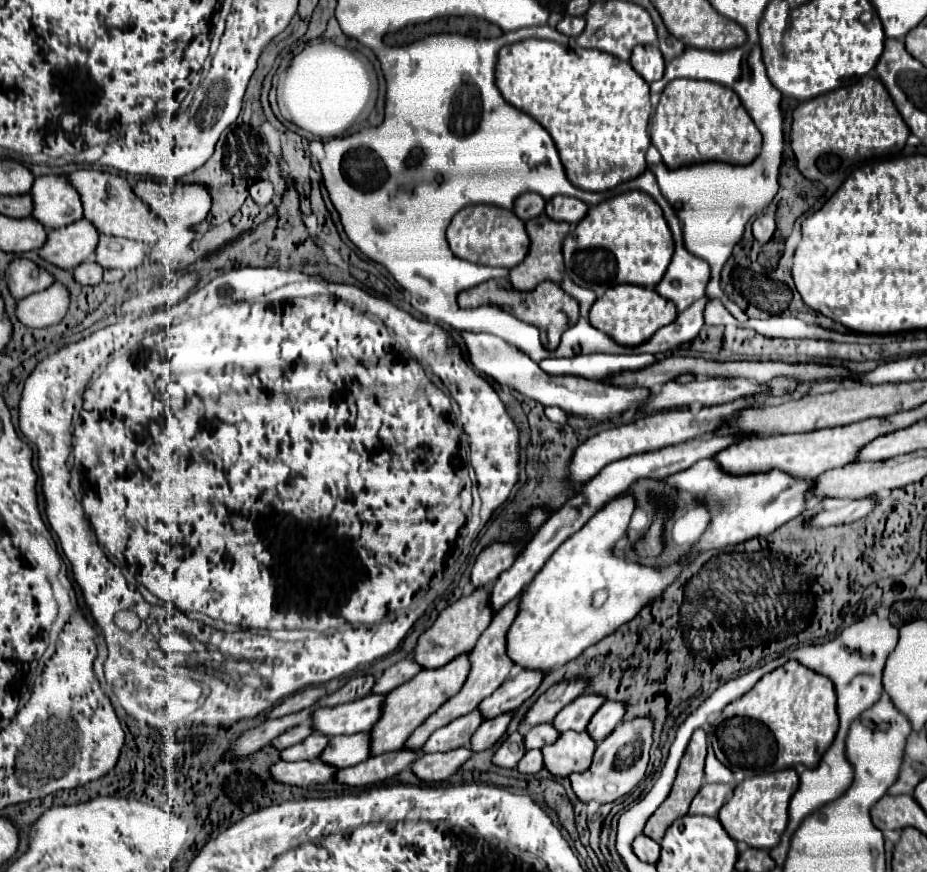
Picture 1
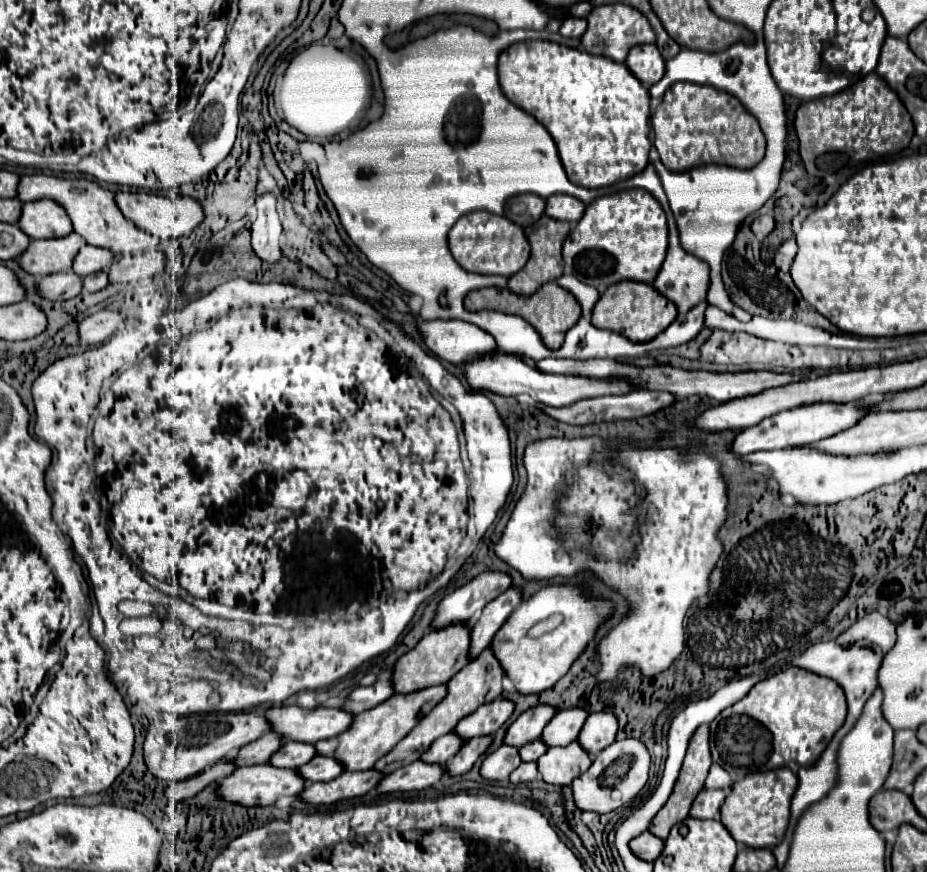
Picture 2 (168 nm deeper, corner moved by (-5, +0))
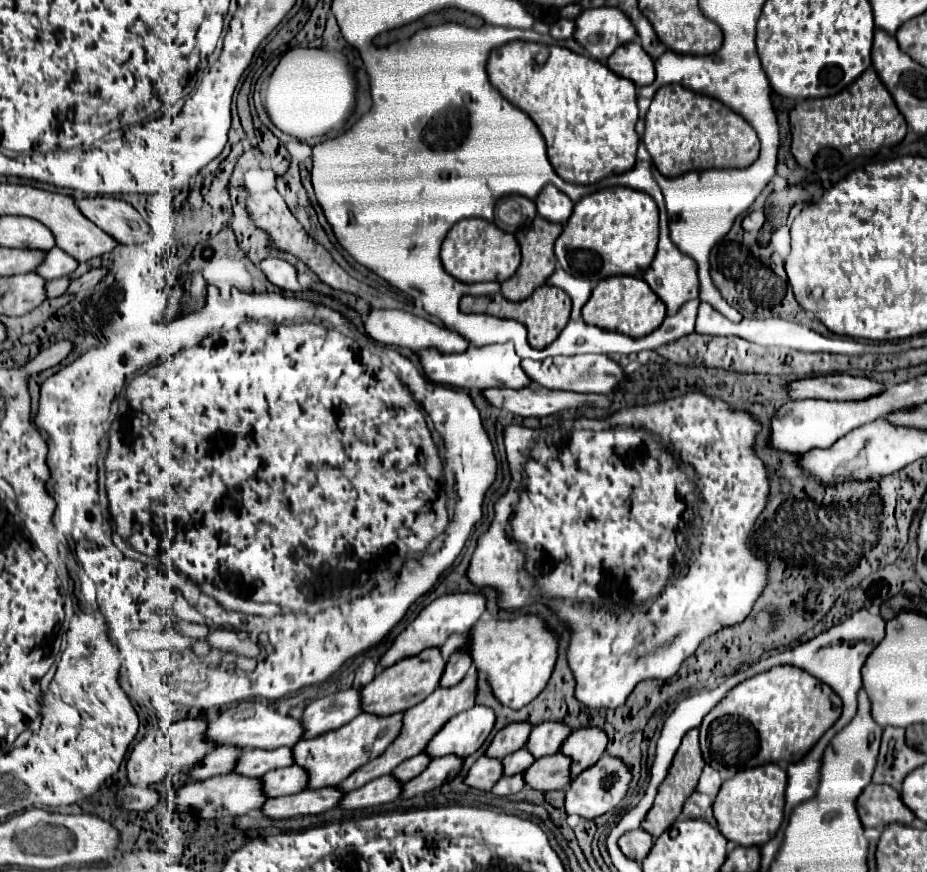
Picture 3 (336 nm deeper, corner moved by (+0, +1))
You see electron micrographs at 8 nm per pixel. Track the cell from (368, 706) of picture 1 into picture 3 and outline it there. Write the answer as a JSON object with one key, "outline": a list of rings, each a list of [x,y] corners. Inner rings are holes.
{"outline":[[[239,702],[237,706],[221,712],[215,720],[207,722],[205,740],[209,740],[211,744],[237,746],[237,748],[263,748],[263,750],[275,750],[281,746],[293,748],[293,744],[301,740],[301,722],[291,716],[277,714],[267,704]]]}

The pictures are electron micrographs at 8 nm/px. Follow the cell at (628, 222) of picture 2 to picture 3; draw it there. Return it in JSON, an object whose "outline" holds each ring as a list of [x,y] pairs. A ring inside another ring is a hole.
{"outline":[[[625,186],[603,188],[599,192],[581,198],[575,204],[571,218],[567,220],[567,226],[563,228],[561,236],[555,242],[555,256],[565,272],[579,278],[589,278],[593,282],[613,274],[643,274],[643,270],[649,268],[657,252],[657,238],[659,238],[659,210],[657,204],[651,200],[651,196],[645,196],[645,192],[637,192]]]}

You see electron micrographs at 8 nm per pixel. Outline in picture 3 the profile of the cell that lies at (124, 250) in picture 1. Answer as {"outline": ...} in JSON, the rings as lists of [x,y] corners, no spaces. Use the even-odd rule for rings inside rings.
{"outline":[[[51,248],[45,260],[35,268],[35,274],[39,274],[43,280],[55,280],[61,276],[69,276],[75,268],[77,260],[73,260],[69,254],[61,252],[59,248]]]}

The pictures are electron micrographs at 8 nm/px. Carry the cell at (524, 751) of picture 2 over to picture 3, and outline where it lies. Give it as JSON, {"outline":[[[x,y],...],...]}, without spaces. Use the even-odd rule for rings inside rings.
{"outline":[[[521,748],[521,750],[509,754],[509,756],[505,756],[505,758],[501,760],[501,764],[503,764],[503,776],[521,774],[521,772],[525,772],[533,762],[535,762],[533,756],[529,756],[529,752],[525,752],[525,748]]]}

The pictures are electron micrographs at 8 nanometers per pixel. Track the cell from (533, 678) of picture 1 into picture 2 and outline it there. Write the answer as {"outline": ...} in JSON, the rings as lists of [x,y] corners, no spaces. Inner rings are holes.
{"outline":[[[500,697],[490,705],[480,705],[474,713],[470,713],[470,717],[462,719],[454,731],[460,737],[466,737],[466,741],[478,735],[494,735],[510,719],[514,707],[514,701]]]}

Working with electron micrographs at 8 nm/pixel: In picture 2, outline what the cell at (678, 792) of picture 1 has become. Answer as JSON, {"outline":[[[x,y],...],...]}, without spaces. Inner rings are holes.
{"outline":[[[700,725],[694,733],[694,737],[690,739],[690,747],[688,747],[688,753],[686,753],[686,759],[684,759],[684,765],[682,765],[682,771],[680,771],[680,777],[676,781],[676,787],[670,795],[670,799],[666,801],[666,805],[656,813],[656,817],[652,819],[650,823],[650,833],[660,837],[660,839],[666,839],[672,825],[676,825],[678,821],[684,821],[690,813],[690,807],[692,807],[692,801],[694,797],[700,793],[700,789],[704,787],[704,779],[708,775],[708,769],[710,769],[710,763],[712,763],[712,757],[710,757],[710,747],[708,747],[708,725]]]}

